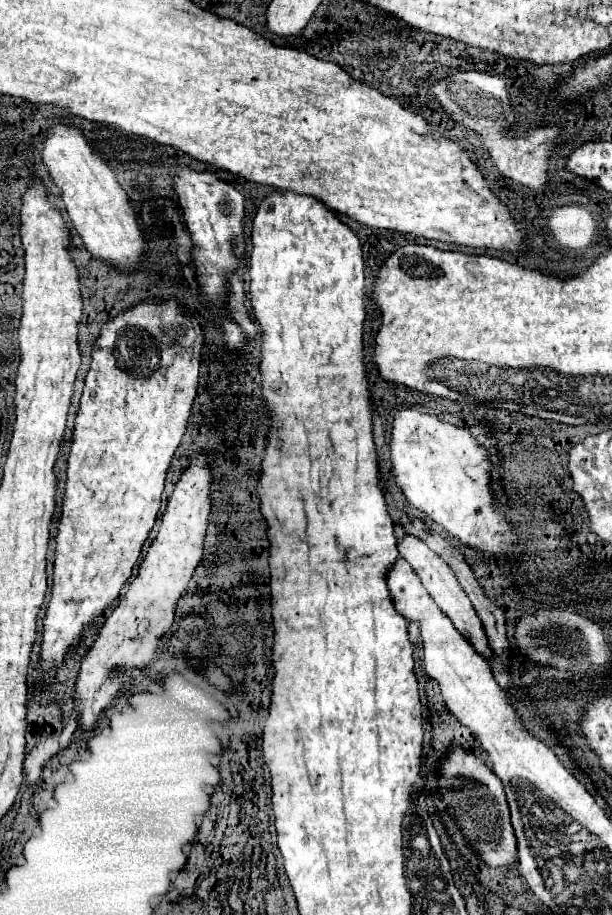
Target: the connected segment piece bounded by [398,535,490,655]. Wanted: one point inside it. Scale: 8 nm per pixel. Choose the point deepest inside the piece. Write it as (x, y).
(436, 576)

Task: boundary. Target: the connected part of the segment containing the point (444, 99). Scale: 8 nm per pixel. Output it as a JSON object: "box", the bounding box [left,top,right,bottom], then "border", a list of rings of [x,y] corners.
{"box":[432,71,562,191],"border":[[[466,71],[460,73],[460,77],[448,77],[440,79],[438,83],[432,85],[432,93],[436,93],[436,101],[444,107],[444,111],[460,125],[470,127],[482,135],[482,143],[492,155],[494,165],[498,171],[522,183],[528,189],[540,191],[546,187],[546,167],[548,167],[548,157],[552,149],[552,139],[558,137],[562,125],[552,123],[546,127],[538,127],[528,131],[528,135],[516,135],[514,139],[508,137],[508,125],[516,119],[512,113],[512,103],[506,95],[506,85],[500,77],[492,77],[486,73],[476,73],[476,71]]]}

